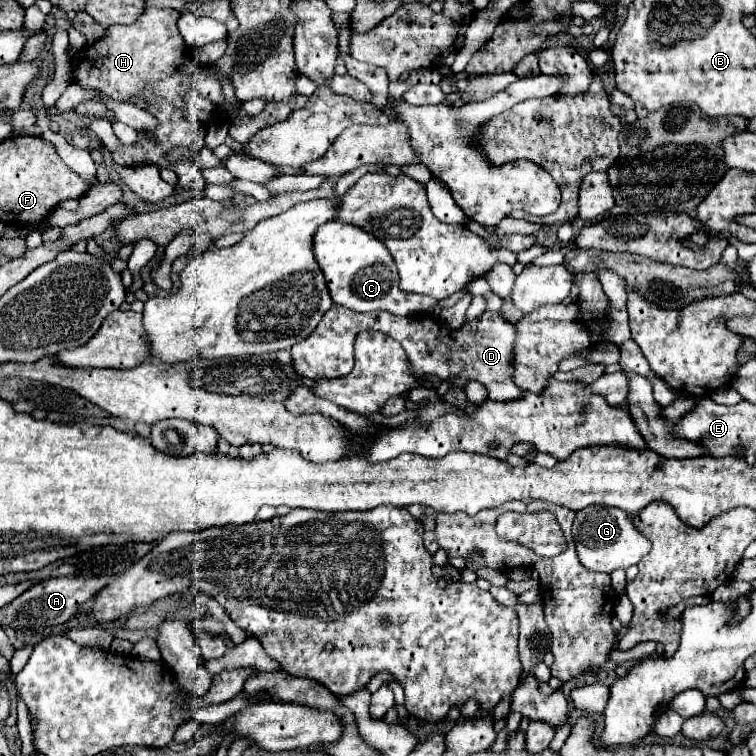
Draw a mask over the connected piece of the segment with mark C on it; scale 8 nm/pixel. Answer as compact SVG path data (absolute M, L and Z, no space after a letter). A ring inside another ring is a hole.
M329 221L321 225L313 237L317 263L325 273L331 299L351 311L389 311L393 315L419 315L437 305L433 297L403 293L399 289L399 273L389 249L375 235L359 229L357 225L347 225L341 221Z

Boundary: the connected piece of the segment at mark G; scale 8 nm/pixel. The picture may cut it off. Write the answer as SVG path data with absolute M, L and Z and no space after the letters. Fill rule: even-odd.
M591 505L577 511L573 521L573 539L581 563L591 571L603 573L613 573L615 569L627 569L631 565L637 565L651 551L651 543L635 529L629 515L621 513L621 509L605 505Z

